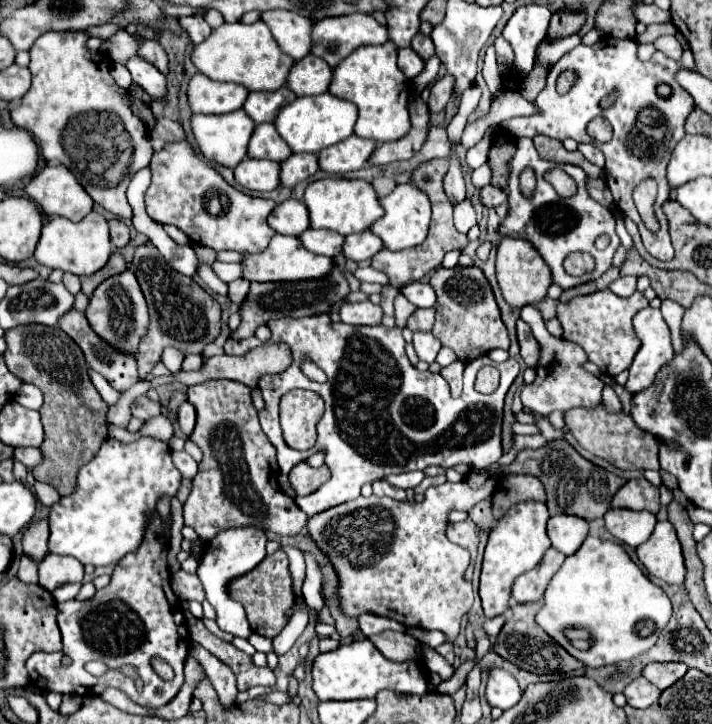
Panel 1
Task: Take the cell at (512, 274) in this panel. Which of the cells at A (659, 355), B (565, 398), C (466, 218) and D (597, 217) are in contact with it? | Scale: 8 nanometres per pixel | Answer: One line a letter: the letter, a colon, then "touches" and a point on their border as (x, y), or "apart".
A: apart
B: touches (526, 305)
C: apart
D: touches (537, 250)

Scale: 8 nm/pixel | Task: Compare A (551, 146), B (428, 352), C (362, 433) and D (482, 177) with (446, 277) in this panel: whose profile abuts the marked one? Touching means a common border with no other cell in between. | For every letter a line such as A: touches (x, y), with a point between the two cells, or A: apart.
A: apart
B: touches (436, 337)
C: touches (476, 357)
D: apart

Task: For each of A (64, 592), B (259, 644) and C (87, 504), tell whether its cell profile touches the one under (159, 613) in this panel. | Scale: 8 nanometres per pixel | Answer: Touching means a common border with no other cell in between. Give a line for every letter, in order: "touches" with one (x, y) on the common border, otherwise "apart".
A: touches (65, 600)
B: apart
C: touches (139, 545)

